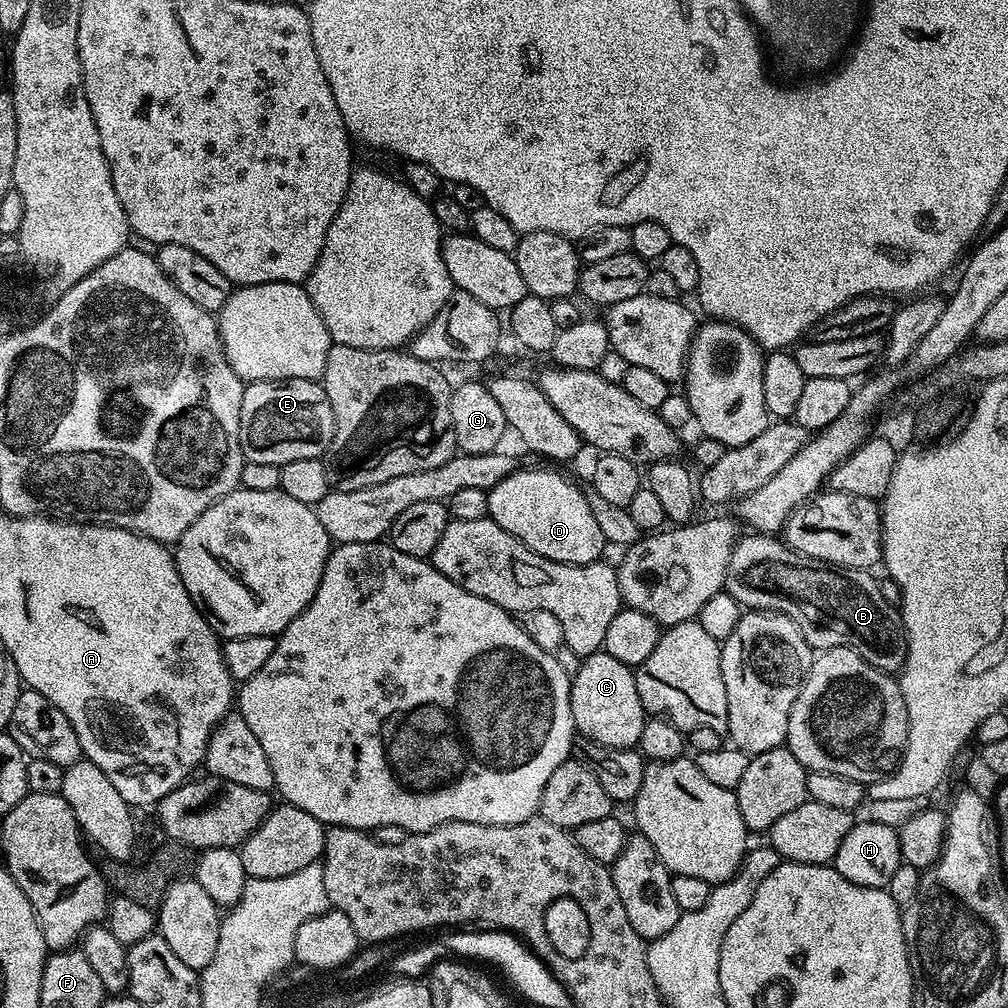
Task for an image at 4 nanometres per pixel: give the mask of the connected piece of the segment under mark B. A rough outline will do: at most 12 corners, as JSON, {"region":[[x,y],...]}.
{"region":[[741,535],[724,588],[786,614],[814,650],[852,648],[894,674],[897,605],[868,570]]}

